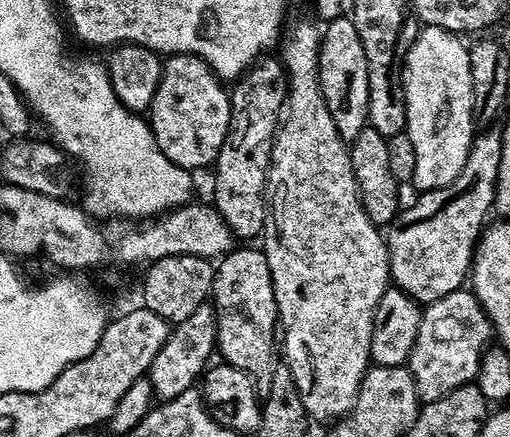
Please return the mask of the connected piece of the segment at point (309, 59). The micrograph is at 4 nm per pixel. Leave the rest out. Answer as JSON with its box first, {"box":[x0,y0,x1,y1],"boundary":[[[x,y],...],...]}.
{"box":[262,23,392,421],"boundary":[[[296,23],[291,27],[292,24],[283,32],[282,46],[279,48],[281,51],[278,51],[279,58],[284,64],[284,70],[288,72],[288,85],[284,107],[280,111],[280,130],[276,133],[276,144],[272,146],[272,162],[268,172],[270,198],[266,203],[268,221],[264,224],[262,250],[270,265],[270,273],[274,281],[274,297],[280,310],[278,323],[282,328],[284,355],[288,358],[285,359],[286,366],[292,370],[292,376],[296,378],[296,387],[300,390],[300,396],[304,398],[304,412],[312,421],[316,421],[316,419],[339,421],[352,411],[362,381],[370,370],[374,317],[378,309],[378,301],[382,301],[382,297],[390,290],[392,266],[388,260],[388,245],[385,236],[382,234],[381,228],[373,223],[372,218],[364,209],[360,187],[356,183],[356,174],[352,168],[352,152],[349,144],[338,133],[338,125],[334,125],[334,117],[326,105],[324,94],[320,88],[320,46],[324,40],[321,28],[316,28],[312,23]]]}

